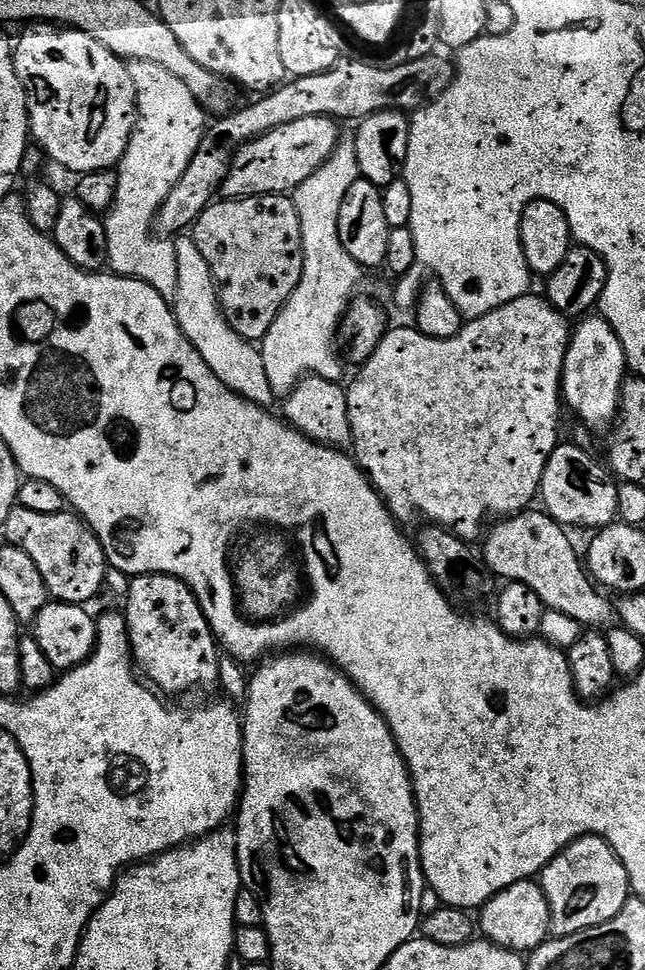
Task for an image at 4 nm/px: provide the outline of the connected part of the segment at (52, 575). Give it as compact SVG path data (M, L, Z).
M15 507L10 518L2 526L2 532L13 548L30 554L42 582L46 582L49 597L61 604L87 605L100 592L104 579L110 573L110 565L102 550L102 542L92 529L71 511L58 514L37 514L34 510Z

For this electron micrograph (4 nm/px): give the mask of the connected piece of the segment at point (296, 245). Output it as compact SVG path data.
M277 194L275 196L247 196L244 200L221 199L213 202L204 209L203 214L196 219L195 224L190 229L190 235L198 250L202 252L202 257L206 258L206 263L210 266L210 272L216 283L217 298L220 310L225 316L226 322L236 331L242 339L251 342L260 342L264 335L270 330L278 314L286 306L288 299L294 294L294 290L299 286L299 280L303 278L303 246L302 246L302 222L298 218L295 199L288 194Z

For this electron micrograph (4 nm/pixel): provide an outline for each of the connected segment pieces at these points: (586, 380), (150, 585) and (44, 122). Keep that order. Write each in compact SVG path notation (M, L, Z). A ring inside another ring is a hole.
M589 314L572 328L572 341L566 350L562 400L580 415L588 428L611 429L620 410L620 391L629 371L622 342L614 329L599 314Z
M167 574L133 576L127 583L128 601L122 607L122 615L128 624L134 664L143 679L172 696L195 688L215 689L220 682L222 652L190 586Z
M28 26L14 44L16 73L28 92L28 127L33 141L48 151L56 164L75 174L106 172L115 169L126 154L132 132L136 129L136 91L128 64L115 56L98 38L63 26Z

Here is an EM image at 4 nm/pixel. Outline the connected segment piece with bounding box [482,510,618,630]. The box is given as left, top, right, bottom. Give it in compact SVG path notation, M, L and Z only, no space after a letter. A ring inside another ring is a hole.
M525 510L517 516L505 518L491 525L486 539L483 541L484 554L482 560L487 571L493 577L501 576L501 581L514 584L525 584L538 594L538 598L544 603L549 612L566 614L569 618L583 625L588 630L612 630L618 624L618 608L615 603L607 600L609 597L603 591L598 590L591 576L588 575L582 556L576 553L572 540L567 536L565 525L558 523L548 515L547 511Z

